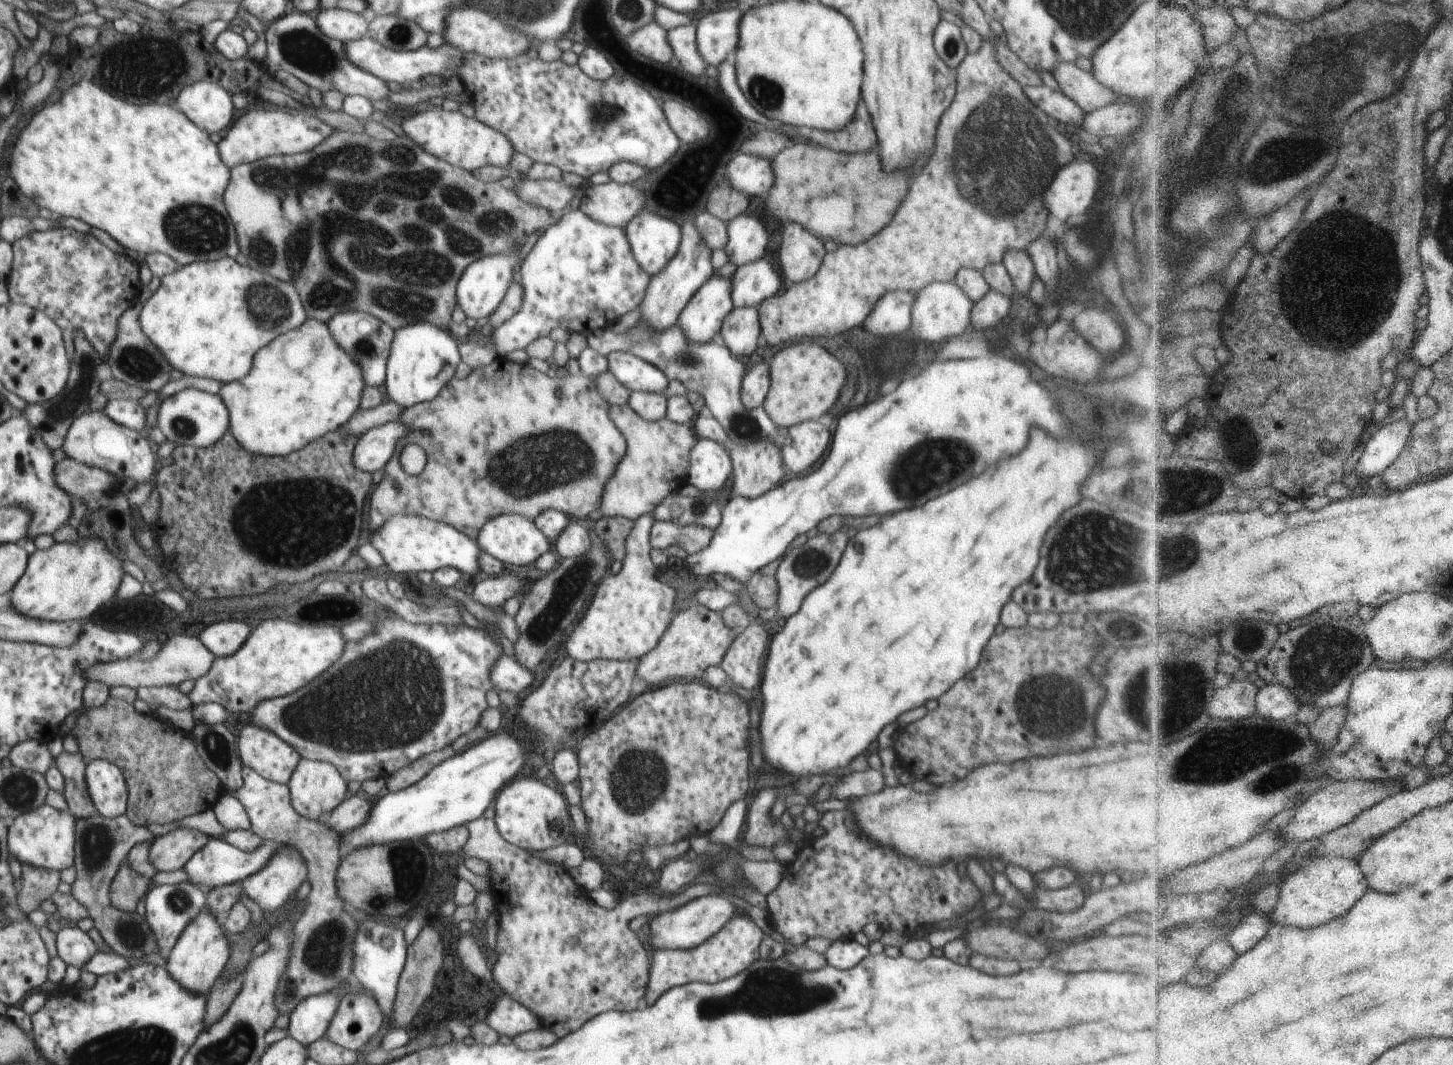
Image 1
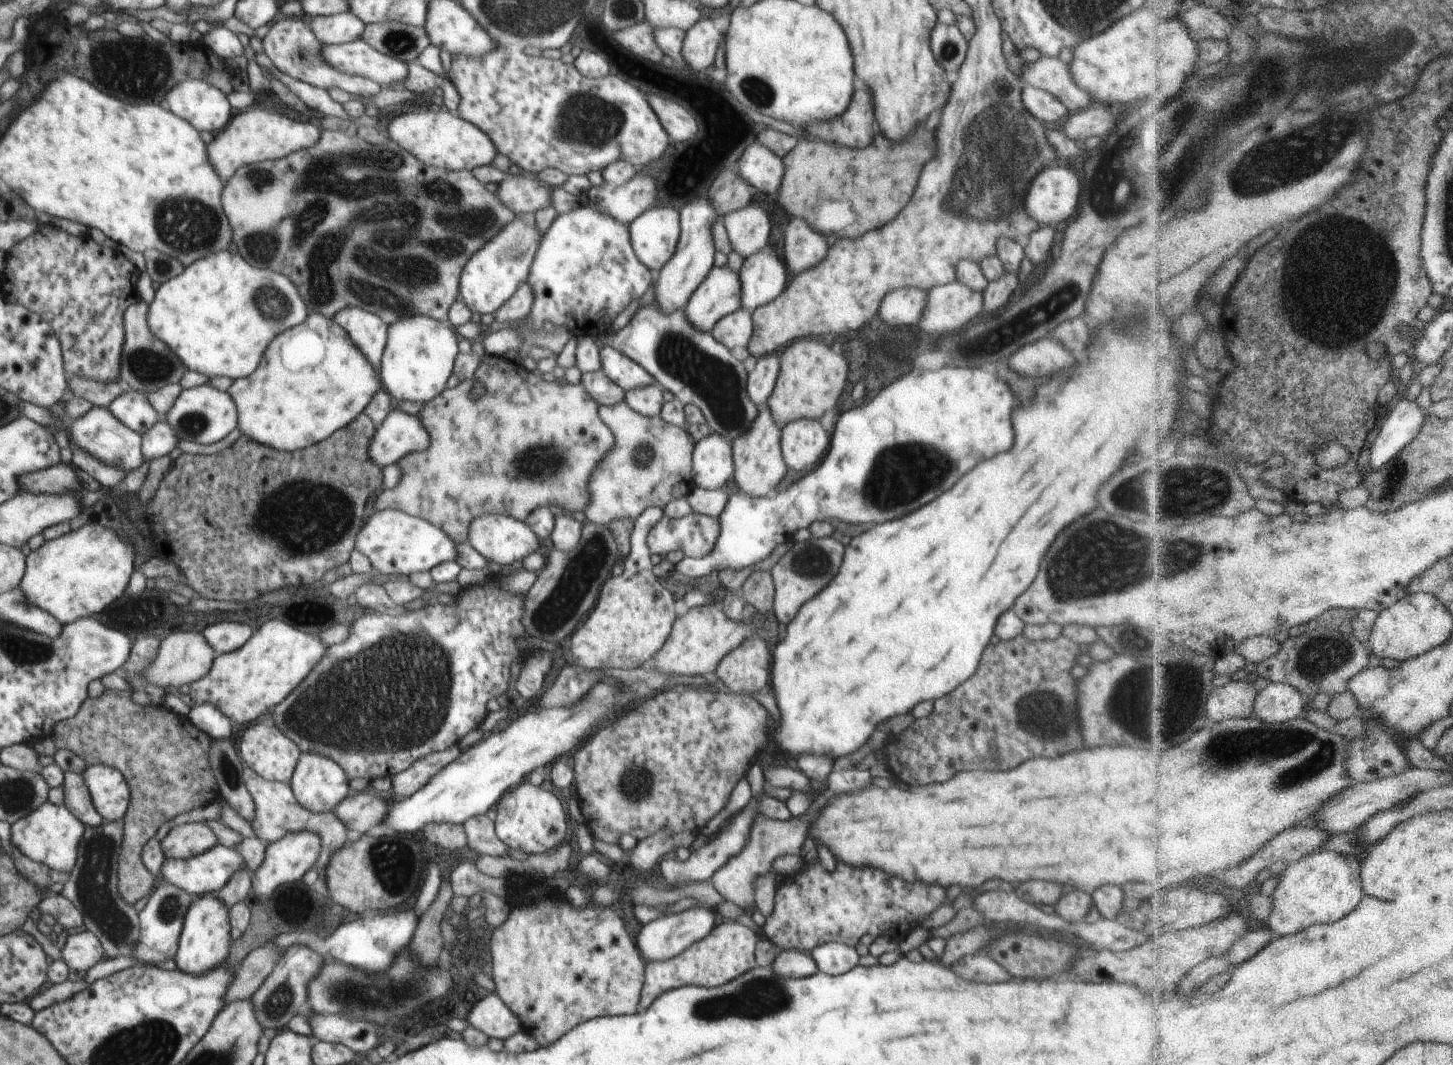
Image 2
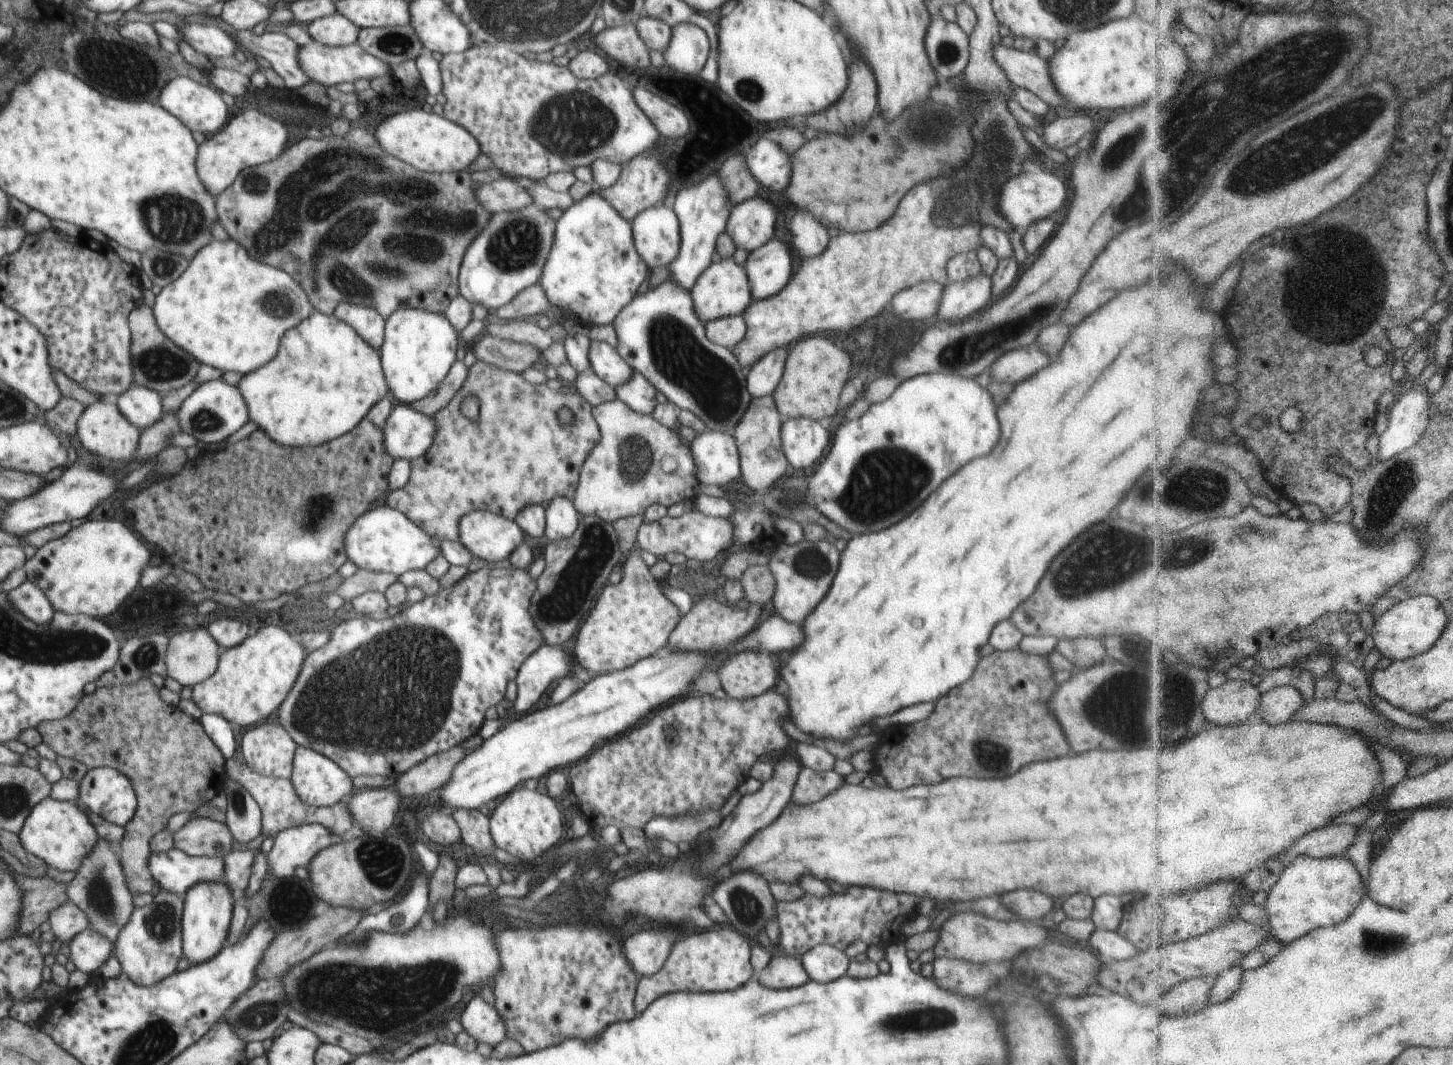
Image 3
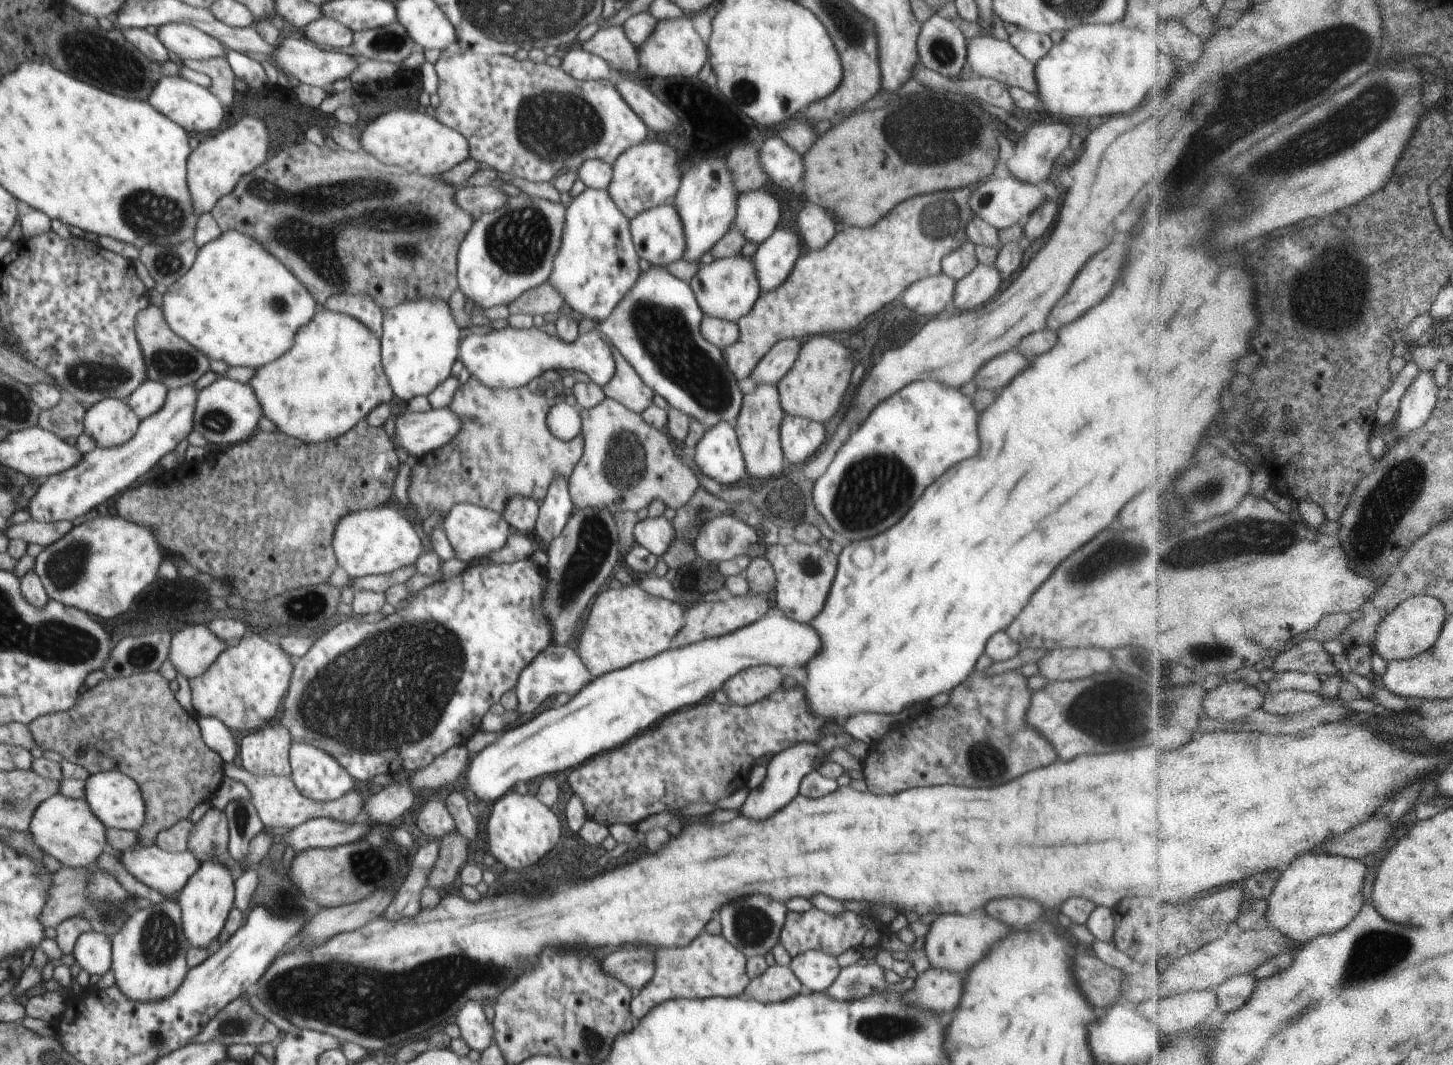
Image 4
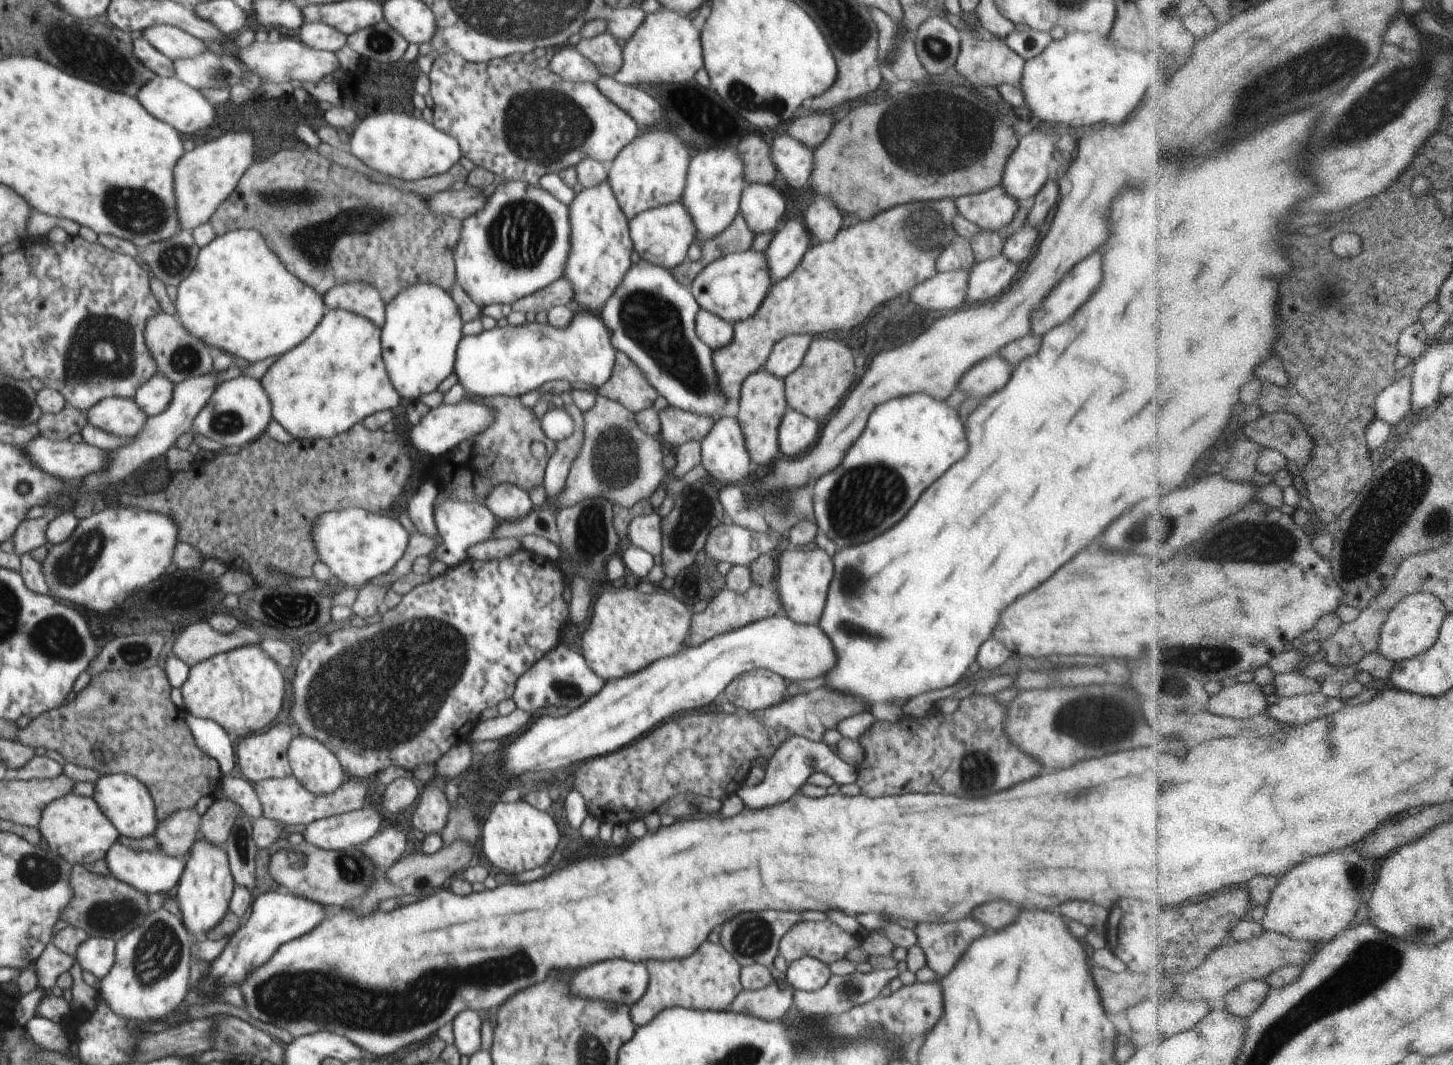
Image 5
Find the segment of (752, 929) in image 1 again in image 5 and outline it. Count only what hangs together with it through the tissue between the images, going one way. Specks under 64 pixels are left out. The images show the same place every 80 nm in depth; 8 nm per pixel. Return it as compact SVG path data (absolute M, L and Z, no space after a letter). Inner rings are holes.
M704 942L690 958L674 962L648 962L650 978L643 997L630 1006L629 1015L634 1026L646 1026L650 1020L668 1007L693 1008L695 1011L728 1011L732 1001L743 990L741 966L734 955L720 944Z

